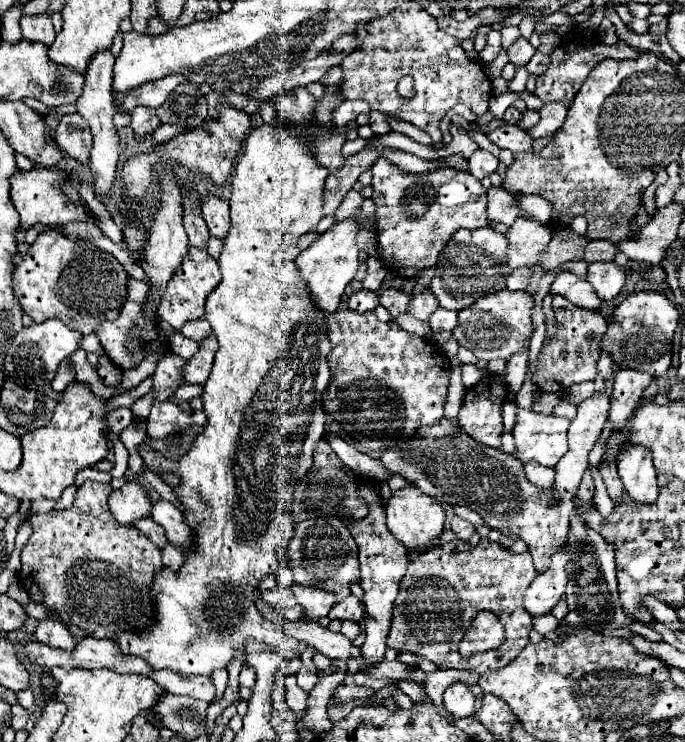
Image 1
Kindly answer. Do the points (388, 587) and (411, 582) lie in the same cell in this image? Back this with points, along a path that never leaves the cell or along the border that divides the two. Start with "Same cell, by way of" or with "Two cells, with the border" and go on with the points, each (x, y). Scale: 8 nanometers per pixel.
Two cells, with the border (387, 647), (387, 638), (393, 617), (393, 604), (399, 593), (400, 581), (407, 571), (408, 562)

